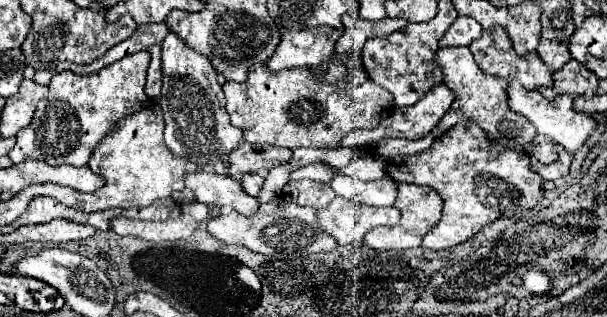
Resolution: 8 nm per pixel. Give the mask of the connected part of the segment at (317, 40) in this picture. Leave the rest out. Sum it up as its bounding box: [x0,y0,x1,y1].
[267,26,341,72]

